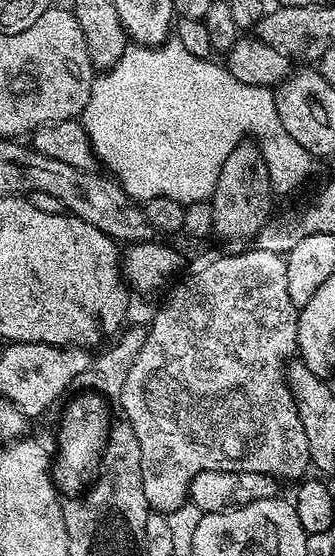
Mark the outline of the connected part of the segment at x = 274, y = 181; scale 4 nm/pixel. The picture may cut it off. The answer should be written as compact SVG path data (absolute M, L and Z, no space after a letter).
M170 38L160 46L133 44L126 47L123 58L94 79L89 101L79 119L89 136L94 157L110 168L108 171L132 200L144 202L166 196L184 205L209 200L217 185L219 170L223 170L223 162L227 162L231 150L250 134L260 143L269 171L269 185L278 197L295 191L308 176L309 152L303 150L303 146L287 134L283 122L279 122L273 92L268 88L247 86L247 82L239 82L239 78L230 74L228 68L213 62L187 54L183 42Z

